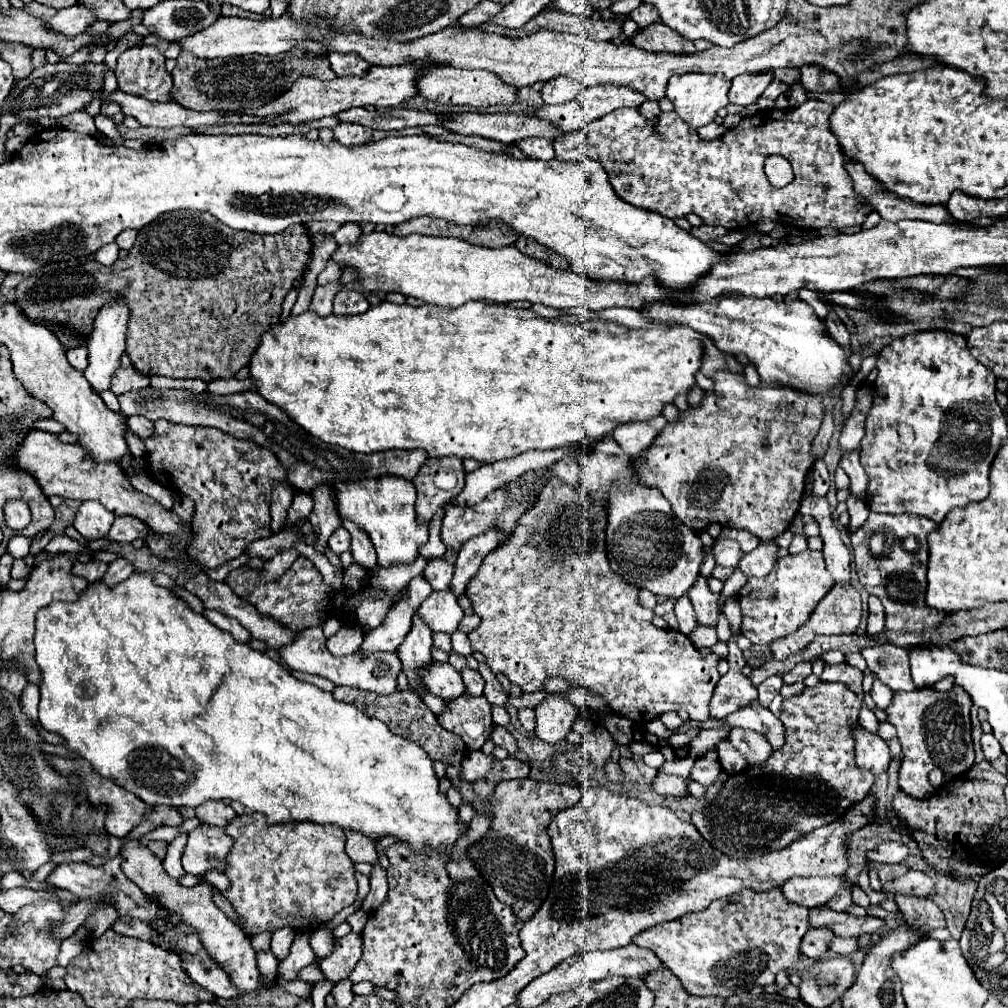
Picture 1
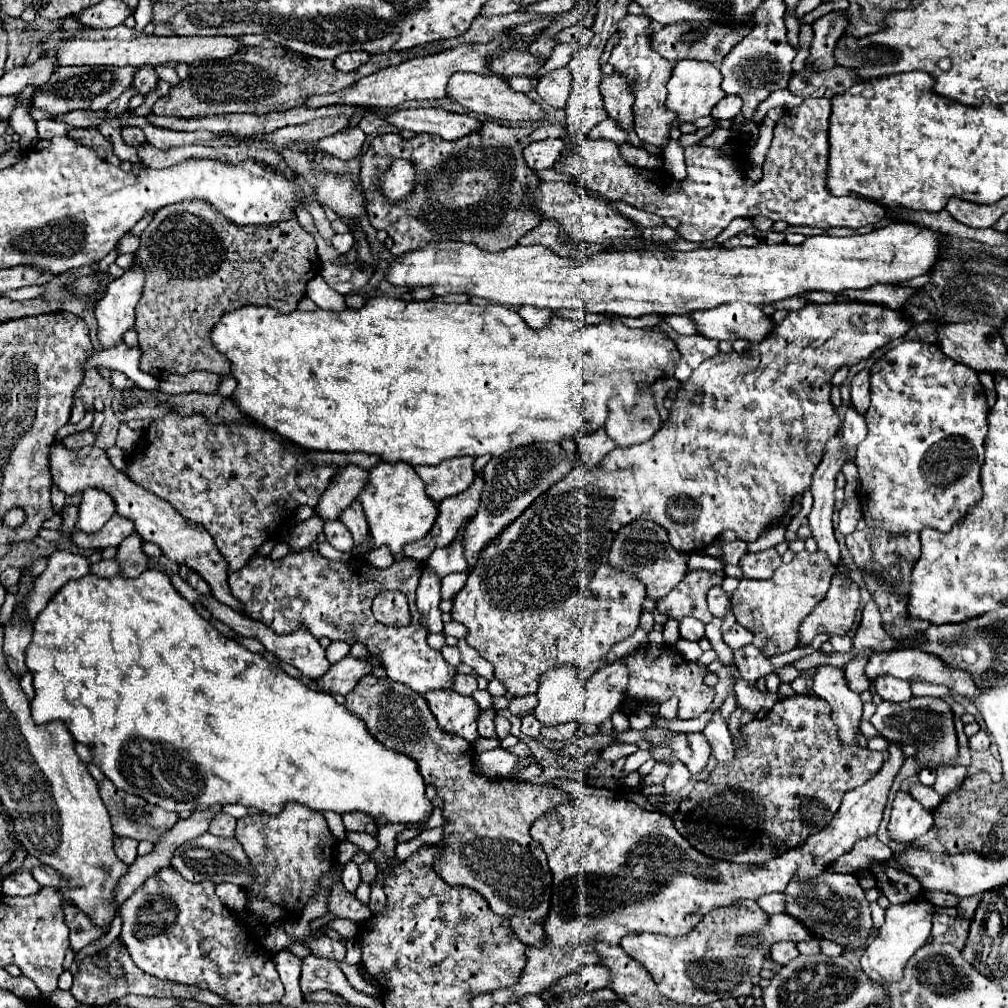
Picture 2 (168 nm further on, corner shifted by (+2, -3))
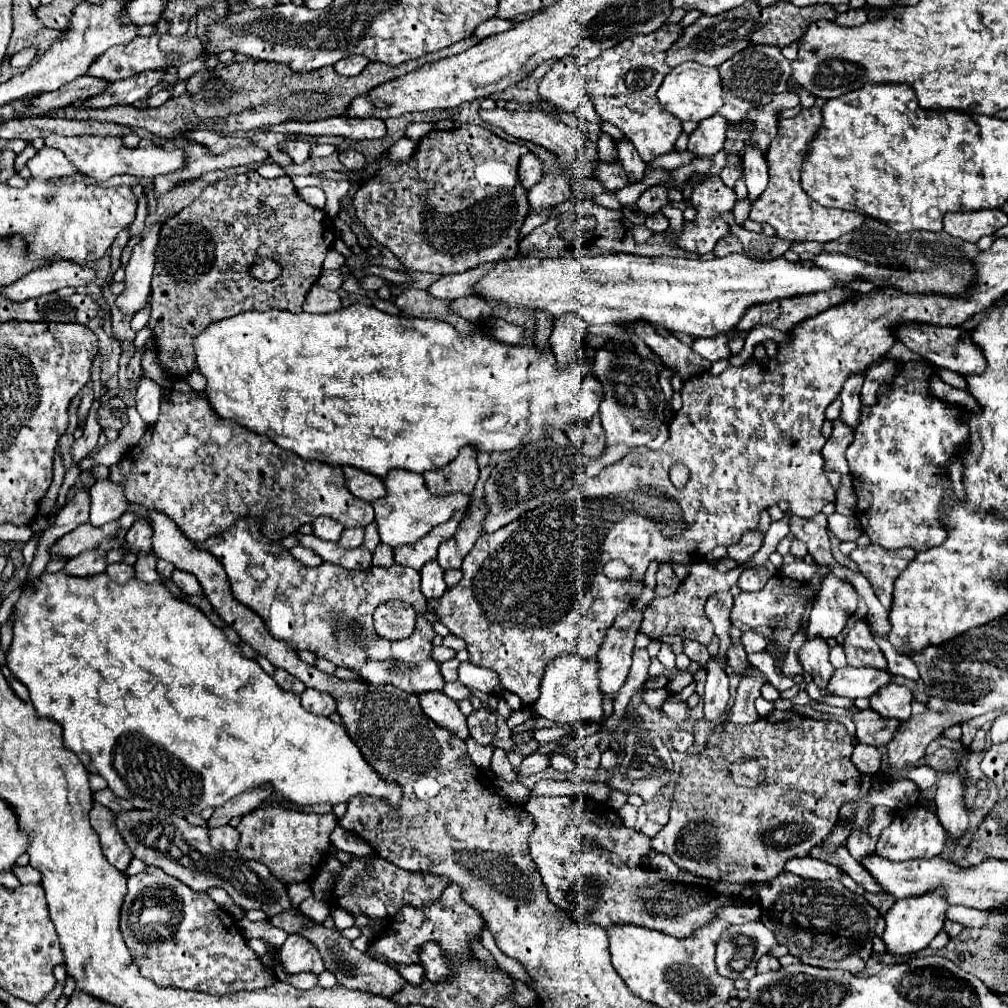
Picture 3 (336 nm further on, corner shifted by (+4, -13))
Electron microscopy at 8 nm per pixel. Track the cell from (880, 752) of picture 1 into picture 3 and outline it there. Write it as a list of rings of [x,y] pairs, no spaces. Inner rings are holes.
[[[823,637],[807,639],[805,645],[797,651],[799,663],[803,671],[809,671],[815,685],[819,687],[821,695],[827,695],[827,681],[831,679],[831,673],[835,671],[829,663],[829,645]]]

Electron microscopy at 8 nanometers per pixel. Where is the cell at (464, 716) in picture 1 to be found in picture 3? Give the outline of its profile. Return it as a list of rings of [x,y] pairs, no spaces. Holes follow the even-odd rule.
[[[441,691],[419,693],[417,697],[419,697],[419,705],[421,705],[423,713],[427,717],[431,717],[439,727],[449,729],[459,739],[467,739],[469,737],[465,715],[459,711],[459,707],[457,707],[457,703],[453,699],[449,699]]]

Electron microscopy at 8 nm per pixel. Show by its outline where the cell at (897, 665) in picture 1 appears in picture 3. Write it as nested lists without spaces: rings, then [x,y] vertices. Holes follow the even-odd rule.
[[[889,683],[883,685],[883,689],[877,689],[871,697],[871,709],[877,711],[883,719],[897,719],[897,721],[907,721],[911,717],[911,691],[907,687]]]

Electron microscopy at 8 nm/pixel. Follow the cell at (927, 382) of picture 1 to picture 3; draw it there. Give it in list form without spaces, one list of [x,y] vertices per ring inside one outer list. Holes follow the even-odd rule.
[[[911,361],[911,363],[905,363],[901,365],[897,377],[893,379],[893,383],[879,395],[879,403],[875,403],[873,407],[867,407],[867,409],[861,409],[861,419],[859,419],[859,425],[855,429],[855,439],[853,443],[847,447],[847,463],[849,463],[849,469],[851,469],[851,477],[853,477],[853,489],[855,489],[855,495],[857,495],[857,507],[855,507],[855,517],[859,519],[861,527],[863,527],[863,533],[867,533],[871,537],[873,543],[885,547],[885,549],[901,549],[901,547],[911,547],[915,551],[927,551],[935,545],[941,545],[945,539],[947,539],[947,531],[941,527],[939,523],[939,515],[941,515],[941,509],[943,509],[943,501],[955,501],[955,499],[963,499],[965,497],[965,487],[963,487],[963,481],[961,481],[961,473],[963,473],[963,465],[961,465],[961,459],[957,457],[959,455],[959,449],[961,449],[961,443],[965,443],[967,439],[967,425],[961,425],[961,409],[955,407],[955,405],[947,405],[935,397],[931,397],[929,393],[929,375],[933,371],[921,363],[921,361]]]

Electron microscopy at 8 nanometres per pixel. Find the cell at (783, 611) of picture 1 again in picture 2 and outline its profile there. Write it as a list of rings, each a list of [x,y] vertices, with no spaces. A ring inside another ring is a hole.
[[[801,551],[795,555],[791,563],[781,563],[781,567],[777,567],[771,579],[741,579],[739,587],[733,591],[731,597],[737,623],[741,623],[747,631],[753,633],[753,645],[769,657],[795,649],[799,625],[807,615],[811,615],[817,603],[821,603],[825,591],[829,589],[829,581],[835,573],[837,569],[825,559],[821,551]]]

